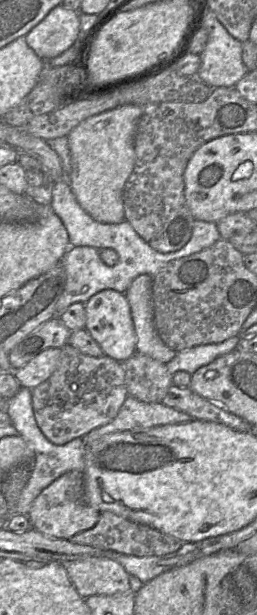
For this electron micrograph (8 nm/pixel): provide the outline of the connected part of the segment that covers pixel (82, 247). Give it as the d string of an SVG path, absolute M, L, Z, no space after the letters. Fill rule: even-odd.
M67 178L55 183L50 206L66 227L70 243L68 251L61 259L66 283L56 303L56 315L63 313L73 303L86 303L91 296L104 289L125 293L139 275L148 274L154 277L168 263L198 253L221 239L215 222L195 220L192 237L183 248L170 253L158 252L135 231L128 221L101 223L94 220L78 203ZM102 248L112 248L118 253L119 259L116 265L107 266L102 261L99 255L99 249Z

